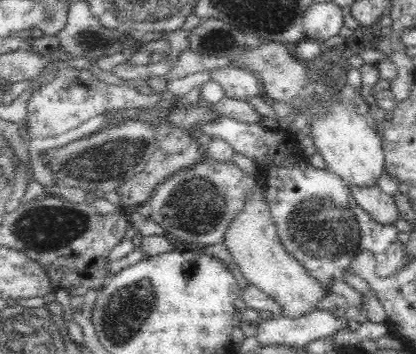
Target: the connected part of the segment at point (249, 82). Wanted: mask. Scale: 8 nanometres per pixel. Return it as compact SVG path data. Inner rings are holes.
M226 66L209 73L209 79L217 82L224 91L224 96L236 100L249 100L261 95L258 76L244 69Z

